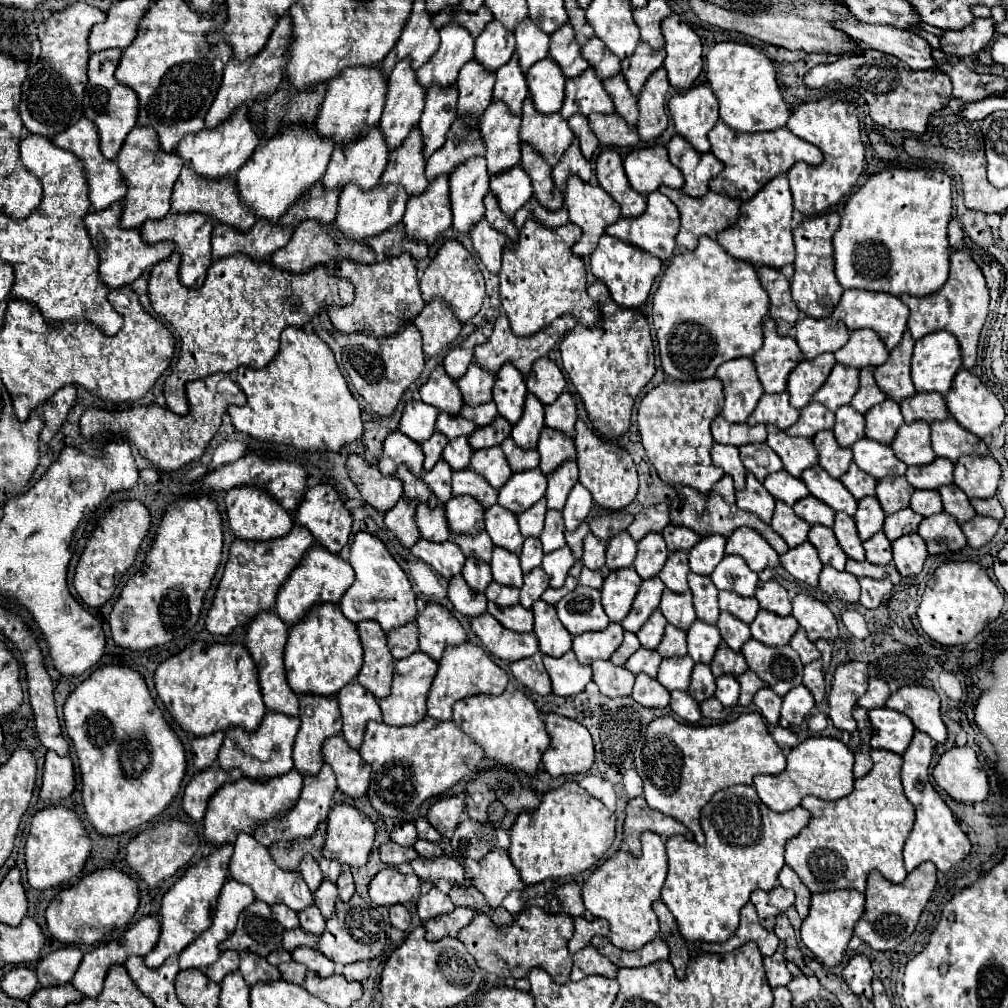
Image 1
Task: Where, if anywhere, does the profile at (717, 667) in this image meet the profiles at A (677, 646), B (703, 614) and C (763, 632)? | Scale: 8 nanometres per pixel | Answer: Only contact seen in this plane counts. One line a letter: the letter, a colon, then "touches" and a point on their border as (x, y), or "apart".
A: apart
B: apart
C: apart

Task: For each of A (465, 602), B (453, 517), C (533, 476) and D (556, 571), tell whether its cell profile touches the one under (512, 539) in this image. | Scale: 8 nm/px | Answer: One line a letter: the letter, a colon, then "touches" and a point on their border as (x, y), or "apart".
A: apart
B: touches (484, 519)
C: touches (506, 509)
D: apart

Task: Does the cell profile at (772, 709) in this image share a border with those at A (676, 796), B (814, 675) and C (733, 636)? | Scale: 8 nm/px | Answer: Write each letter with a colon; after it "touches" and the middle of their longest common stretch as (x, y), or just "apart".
A: touches (764, 719)
B: apart
C: apart

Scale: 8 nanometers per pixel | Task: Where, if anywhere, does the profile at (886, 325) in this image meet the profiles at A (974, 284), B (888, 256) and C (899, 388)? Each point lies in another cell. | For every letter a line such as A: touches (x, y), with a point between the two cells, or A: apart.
A: touches (908, 311)
B: touches (873, 291)
C: touches (899, 342)

